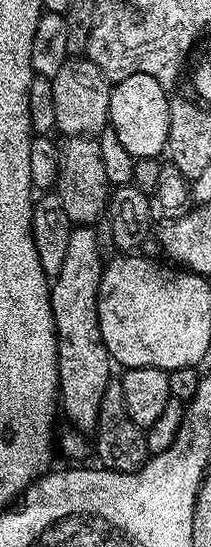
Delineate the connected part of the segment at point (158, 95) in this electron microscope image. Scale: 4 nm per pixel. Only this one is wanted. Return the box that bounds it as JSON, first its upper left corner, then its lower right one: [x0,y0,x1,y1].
[109,75,169,159]

